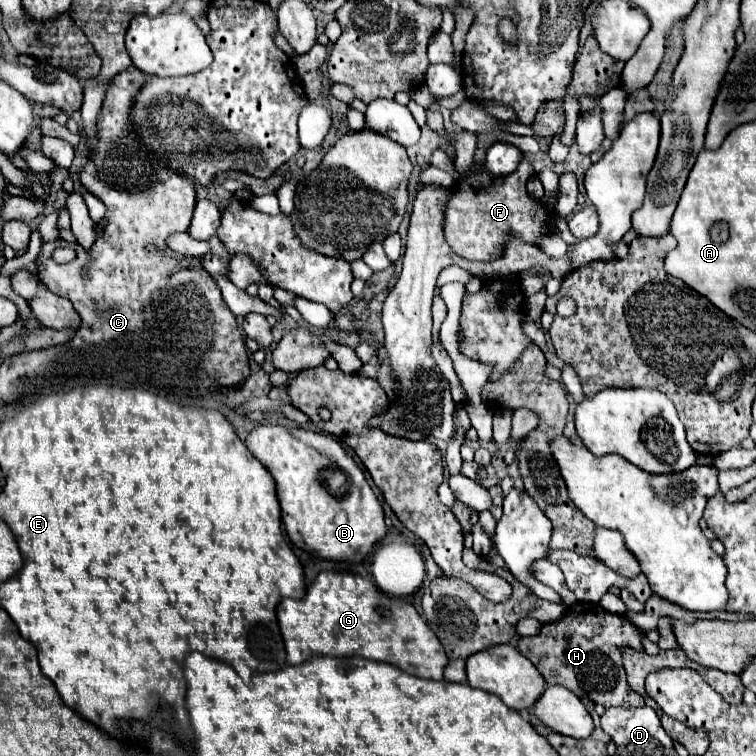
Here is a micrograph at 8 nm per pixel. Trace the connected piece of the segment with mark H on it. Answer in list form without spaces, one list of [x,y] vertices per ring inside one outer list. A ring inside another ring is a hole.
[[[577,602],[575,608],[567,608],[565,616],[553,624],[543,624],[539,634],[535,636],[523,636],[517,642],[517,650],[533,662],[533,666],[541,672],[541,676],[547,680],[547,684],[565,684],[571,692],[575,692],[579,698],[589,698],[595,704],[601,704],[605,708],[609,706],[643,706],[643,698],[633,692],[627,684],[625,668],[623,668],[623,656],[621,648],[625,646],[635,650],[643,650],[641,632],[637,626],[633,626],[625,616],[617,616],[611,612],[605,612],[599,608],[599,604],[589,602]]]

